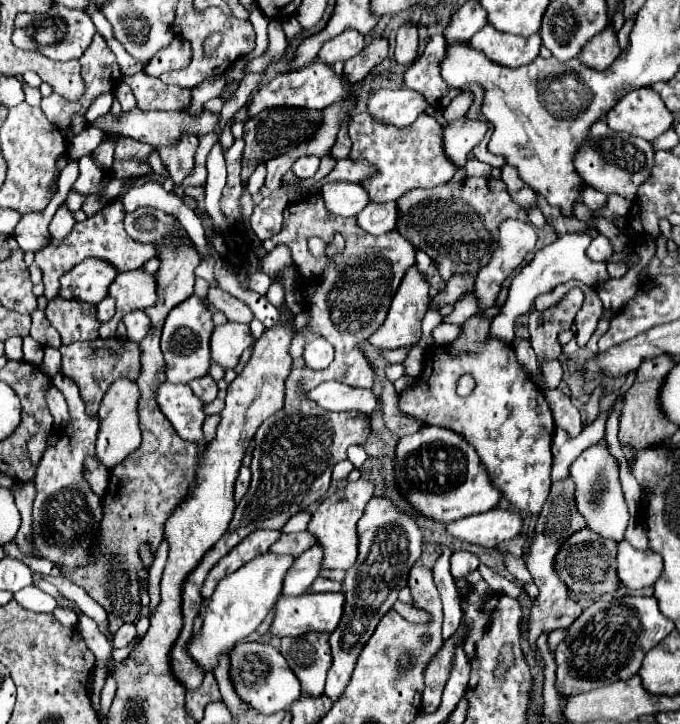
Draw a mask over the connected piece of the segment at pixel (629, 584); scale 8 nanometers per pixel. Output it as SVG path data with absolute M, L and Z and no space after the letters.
M626 540L618 544L616 576L622 586L630 590L654 586L662 574L662 558L656 552L640 552Z

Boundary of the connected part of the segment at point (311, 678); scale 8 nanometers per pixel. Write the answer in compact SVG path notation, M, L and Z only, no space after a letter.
M308 632L298 638L282 638L282 656L298 676L302 692L320 696L324 692L326 672L330 670L332 656L326 632Z

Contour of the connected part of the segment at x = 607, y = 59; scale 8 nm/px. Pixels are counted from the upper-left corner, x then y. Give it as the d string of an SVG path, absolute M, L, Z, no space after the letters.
M610 26L604 32L596 34L592 40L588 40L588 44L578 54L578 60L584 66L596 68L596 70L604 70L618 56L620 56L620 46L618 46L618 40L616 40L616 32Z

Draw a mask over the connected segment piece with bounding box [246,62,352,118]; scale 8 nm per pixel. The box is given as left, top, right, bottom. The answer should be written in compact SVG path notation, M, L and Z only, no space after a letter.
M314 62L302 70L288 72L288 74L278 74L274 80L270 80L266 86L260 86L248 104L248 116L256 116L266 108L278 108L278 106L288 106L288 108L310 108L310 110L322 110L326 104L334 104L342 100L342 96L350 94L350 84L346 82L344 76L336 76L332 66Z

